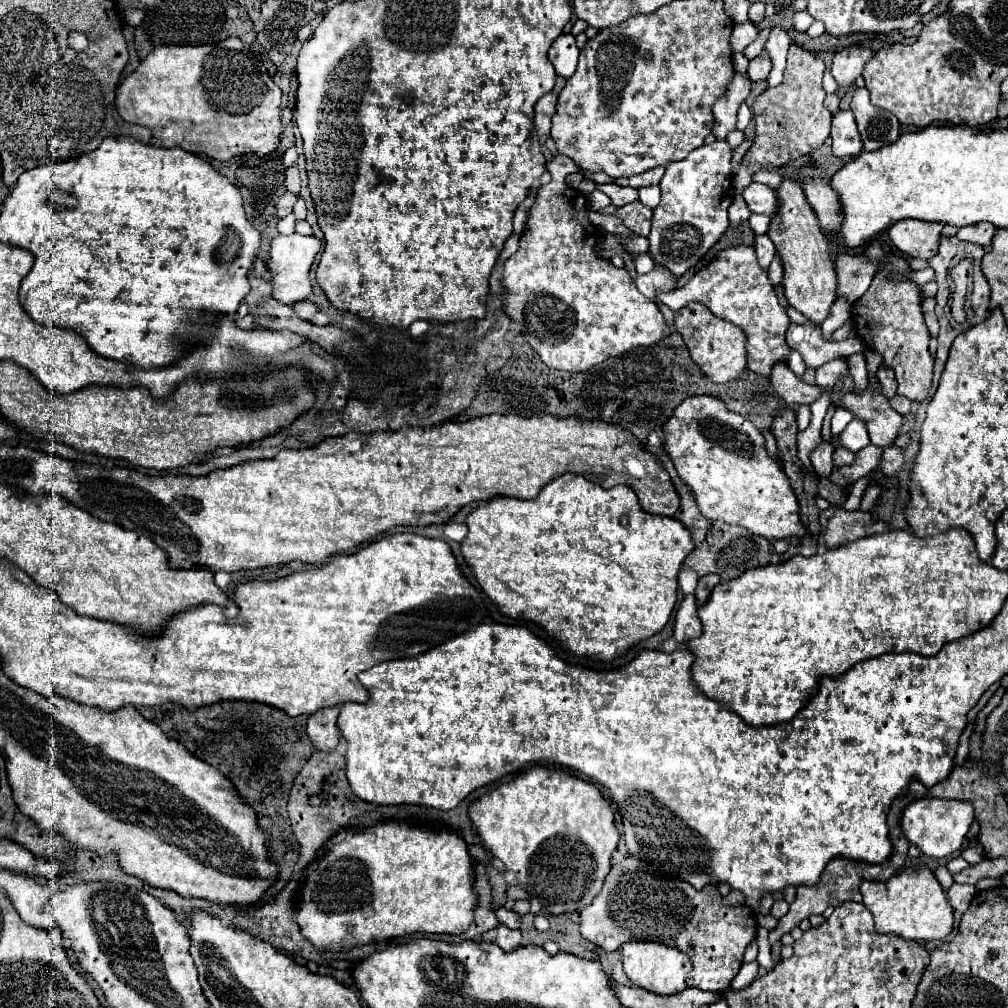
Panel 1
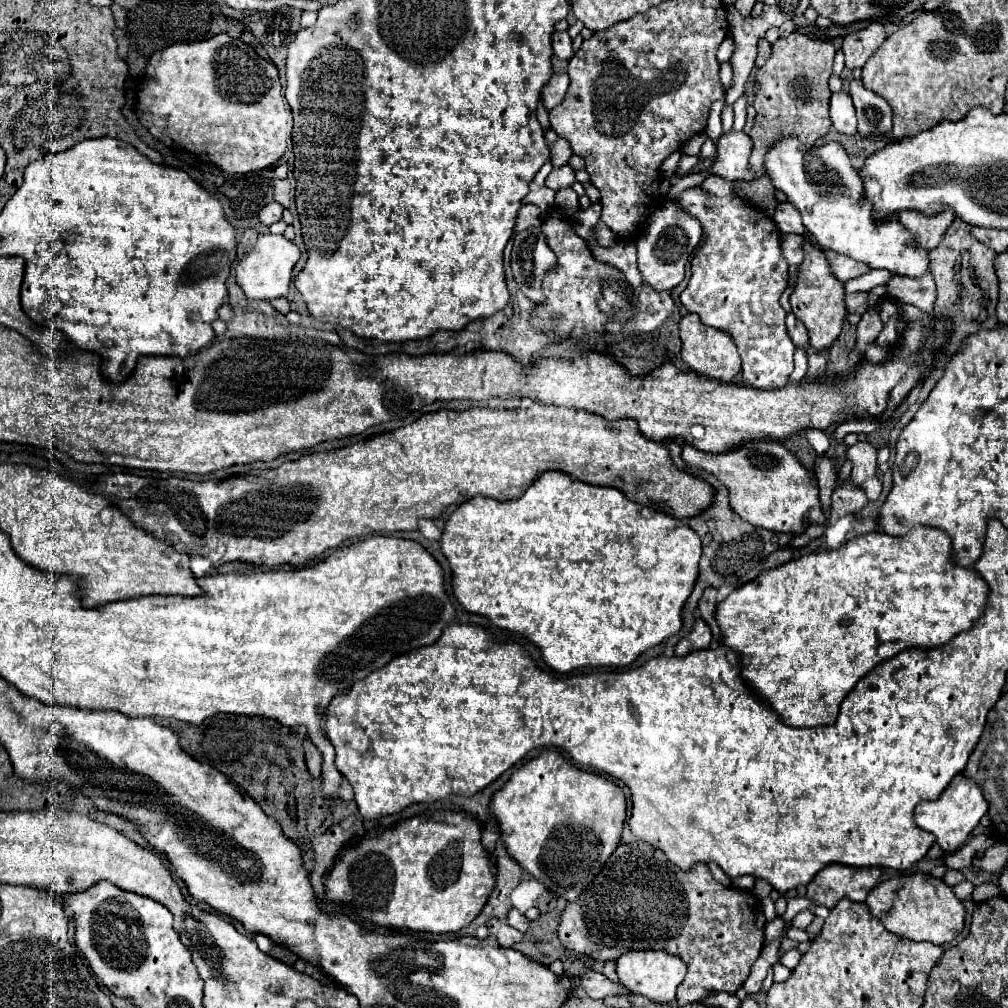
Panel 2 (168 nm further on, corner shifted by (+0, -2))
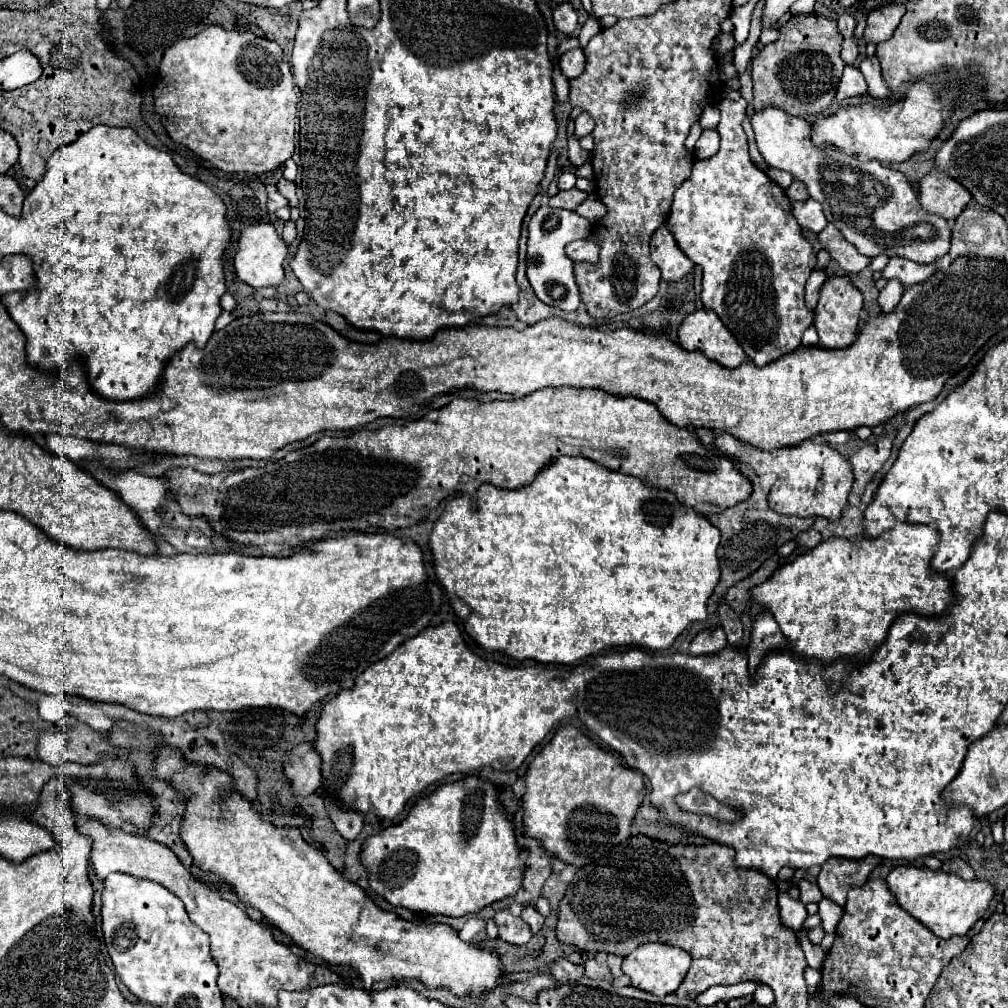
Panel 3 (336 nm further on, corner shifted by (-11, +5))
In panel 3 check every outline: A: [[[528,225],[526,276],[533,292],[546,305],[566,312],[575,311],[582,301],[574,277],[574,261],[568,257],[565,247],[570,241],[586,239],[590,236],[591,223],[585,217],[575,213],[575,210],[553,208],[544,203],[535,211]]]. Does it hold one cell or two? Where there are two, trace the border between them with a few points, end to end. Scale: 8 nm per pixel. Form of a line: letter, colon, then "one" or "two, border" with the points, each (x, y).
A: one

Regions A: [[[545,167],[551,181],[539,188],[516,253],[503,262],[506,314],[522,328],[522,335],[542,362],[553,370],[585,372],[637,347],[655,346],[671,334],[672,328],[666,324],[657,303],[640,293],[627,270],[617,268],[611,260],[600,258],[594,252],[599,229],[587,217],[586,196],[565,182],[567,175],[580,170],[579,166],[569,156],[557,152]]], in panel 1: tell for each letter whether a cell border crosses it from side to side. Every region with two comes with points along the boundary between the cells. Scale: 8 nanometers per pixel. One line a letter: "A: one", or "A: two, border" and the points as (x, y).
A: one

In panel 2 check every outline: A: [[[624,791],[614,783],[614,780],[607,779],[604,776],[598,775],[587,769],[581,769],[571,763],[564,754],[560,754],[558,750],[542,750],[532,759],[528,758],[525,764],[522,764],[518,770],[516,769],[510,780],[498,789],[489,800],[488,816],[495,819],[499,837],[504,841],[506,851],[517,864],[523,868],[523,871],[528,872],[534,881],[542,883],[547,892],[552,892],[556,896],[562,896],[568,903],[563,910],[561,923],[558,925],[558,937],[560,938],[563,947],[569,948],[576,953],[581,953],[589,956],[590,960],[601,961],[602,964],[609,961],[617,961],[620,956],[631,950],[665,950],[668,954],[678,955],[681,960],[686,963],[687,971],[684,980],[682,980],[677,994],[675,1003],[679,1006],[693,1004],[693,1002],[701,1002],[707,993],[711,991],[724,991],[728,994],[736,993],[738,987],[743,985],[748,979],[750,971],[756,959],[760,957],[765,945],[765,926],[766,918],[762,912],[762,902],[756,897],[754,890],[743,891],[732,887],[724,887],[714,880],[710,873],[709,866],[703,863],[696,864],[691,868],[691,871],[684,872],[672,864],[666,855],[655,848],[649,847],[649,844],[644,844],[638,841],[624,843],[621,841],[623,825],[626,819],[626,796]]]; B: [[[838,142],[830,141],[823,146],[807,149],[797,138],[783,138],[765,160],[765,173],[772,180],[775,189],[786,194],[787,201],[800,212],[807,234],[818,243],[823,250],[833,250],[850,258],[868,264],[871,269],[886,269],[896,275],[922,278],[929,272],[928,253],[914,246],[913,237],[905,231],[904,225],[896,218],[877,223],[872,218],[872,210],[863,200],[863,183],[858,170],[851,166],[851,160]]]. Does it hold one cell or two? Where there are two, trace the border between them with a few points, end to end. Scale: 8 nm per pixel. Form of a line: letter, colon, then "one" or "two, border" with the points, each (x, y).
A: two, border (621, 841), (611, 852), (600, 871), (579, 898), (568, 903)
B: one

